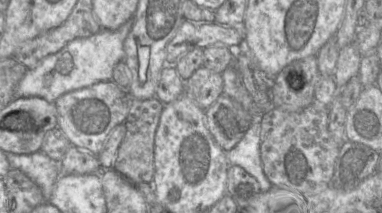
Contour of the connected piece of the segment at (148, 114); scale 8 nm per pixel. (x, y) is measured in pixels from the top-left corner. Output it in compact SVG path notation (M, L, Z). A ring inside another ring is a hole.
M156 96L147 100L131 100L124 122L126 133L118 149L114 170L132 184L153 182L155 134L163 108L164 104Z

